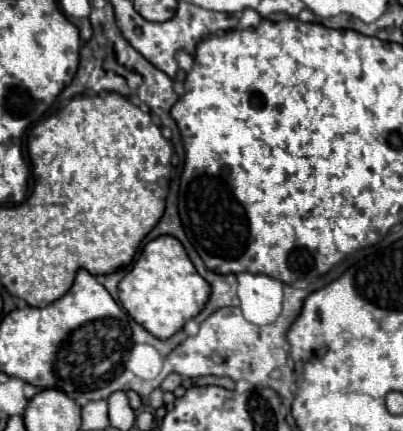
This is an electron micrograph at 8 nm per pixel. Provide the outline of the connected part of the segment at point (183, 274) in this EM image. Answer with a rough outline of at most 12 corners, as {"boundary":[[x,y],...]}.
{"boundary":[[174,236],[118,284],[128,314],[170,338],[210,296]]}

